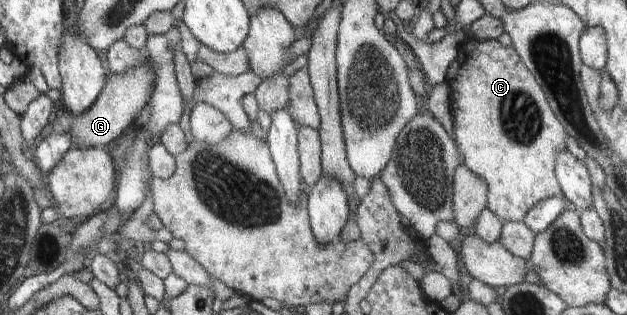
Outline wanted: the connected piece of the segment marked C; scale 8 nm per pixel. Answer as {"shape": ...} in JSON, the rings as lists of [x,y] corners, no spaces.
{"shape":[[[467,31],[465,40],[458,48],[457,57],[446,70],[445,82],[449,84],[453,137],[461,163],[487,184],[486,207],[502,223],[523,221],[533,206],[562,193],[555,174],[555,158],[559,150],[567,148],[569,136],[553,114],[535,77],[512,46],[504,47],[497,39],[479,40]]]}

